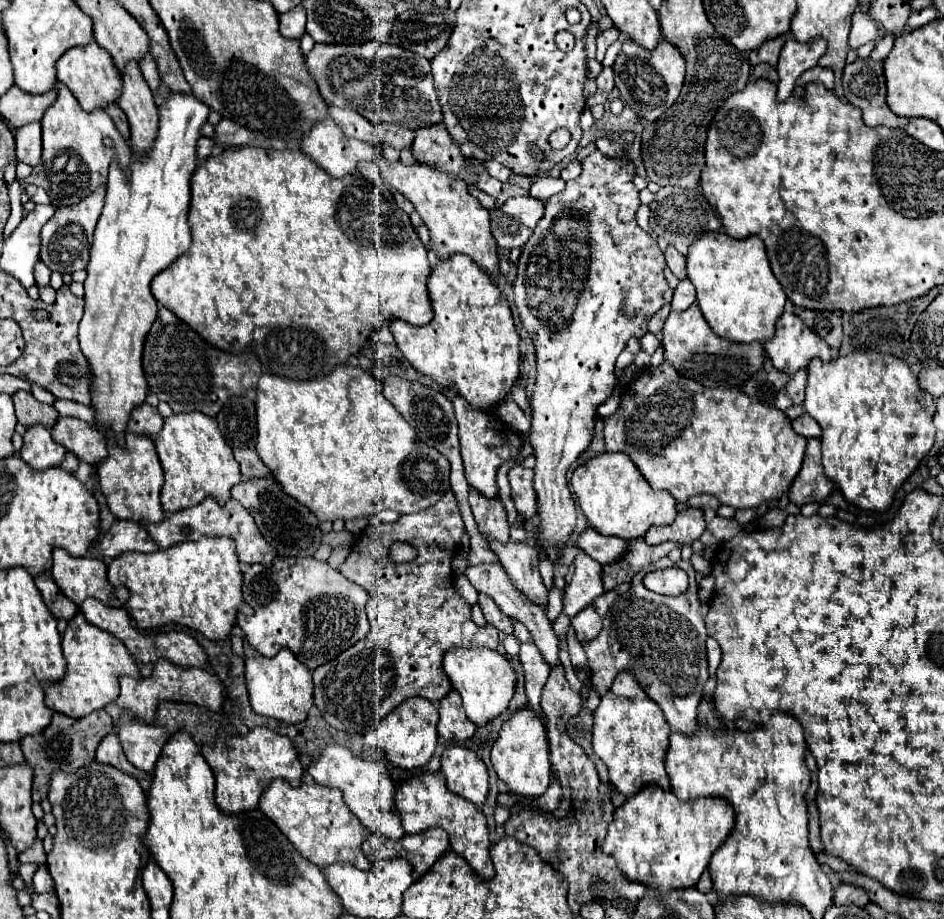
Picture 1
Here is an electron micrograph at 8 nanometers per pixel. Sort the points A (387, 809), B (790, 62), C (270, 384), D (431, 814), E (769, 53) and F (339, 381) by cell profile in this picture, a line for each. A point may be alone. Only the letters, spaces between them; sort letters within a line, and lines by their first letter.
A
B
C F
D
E

